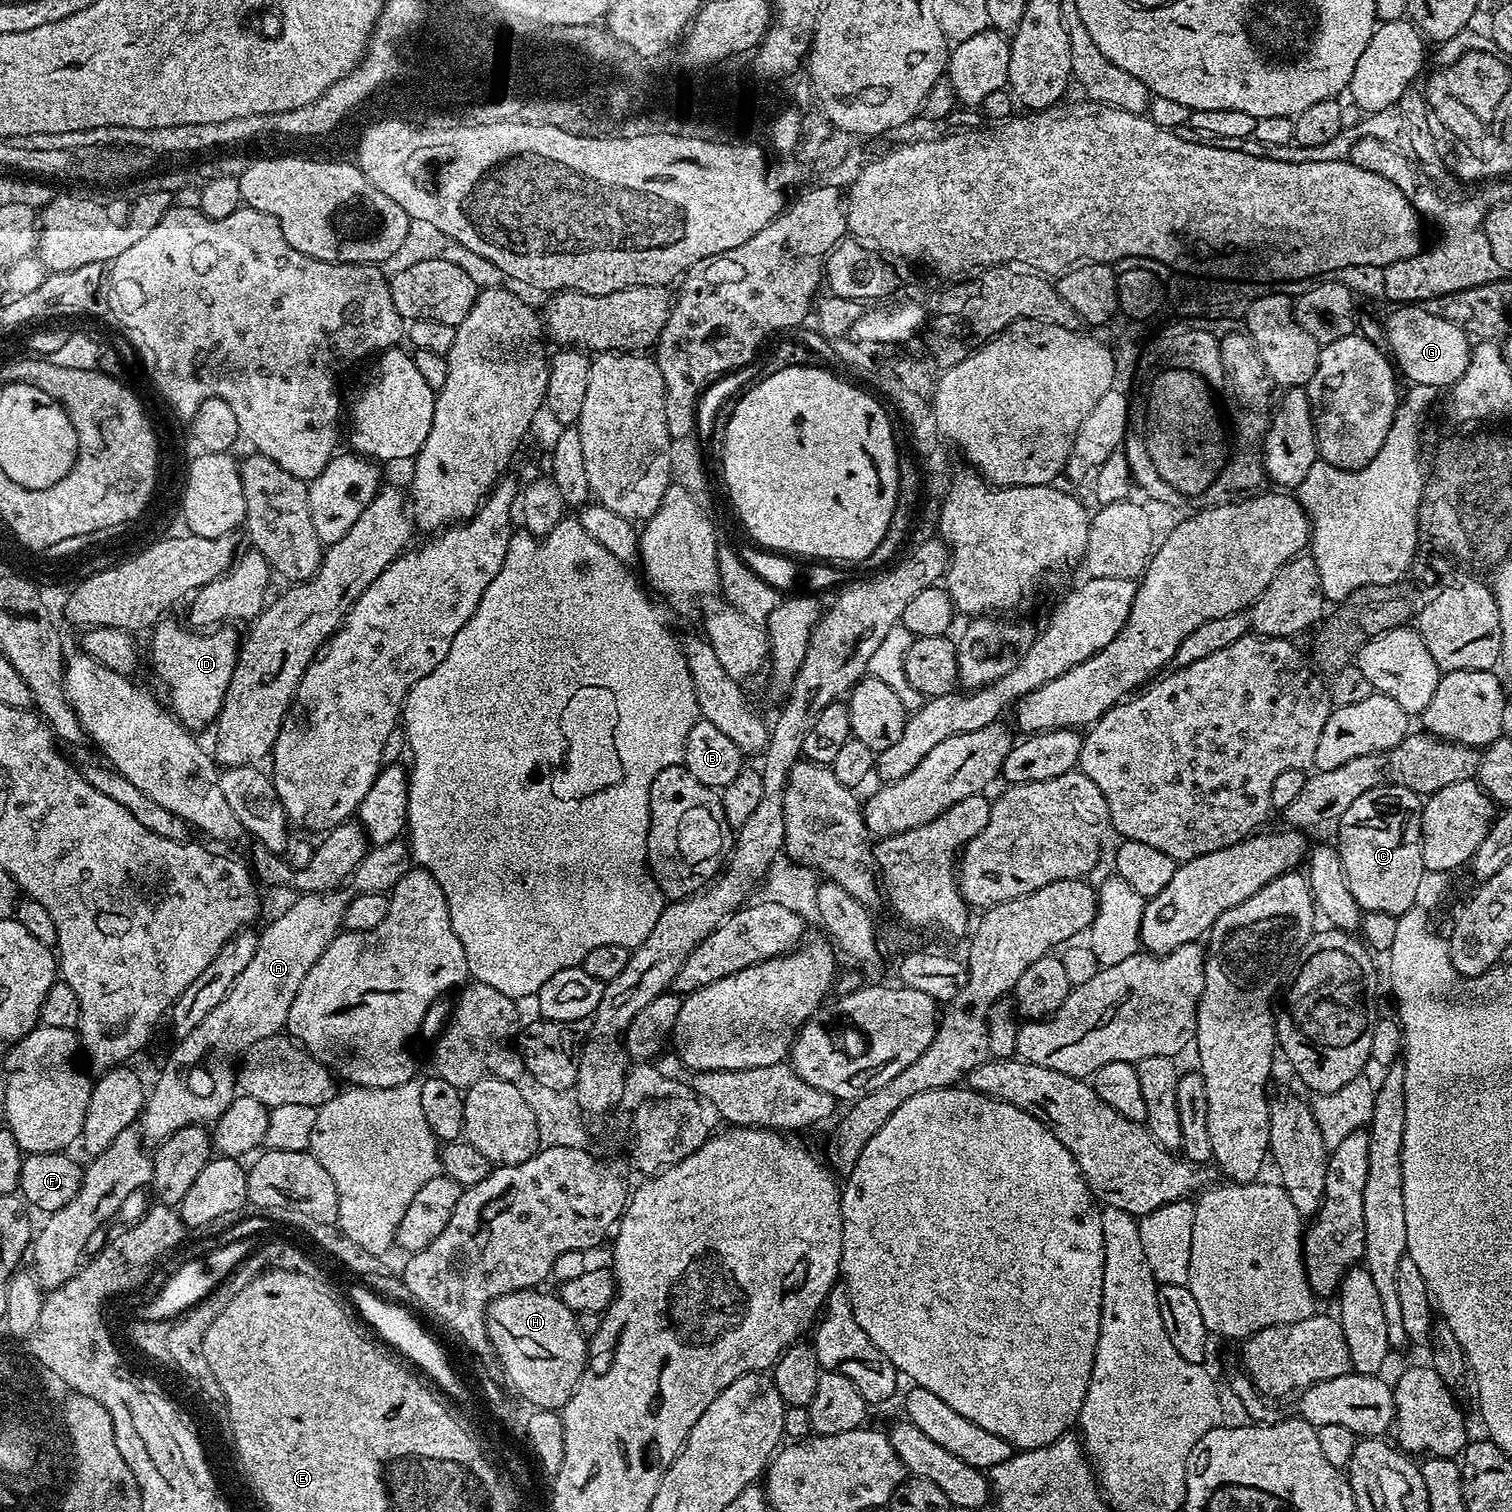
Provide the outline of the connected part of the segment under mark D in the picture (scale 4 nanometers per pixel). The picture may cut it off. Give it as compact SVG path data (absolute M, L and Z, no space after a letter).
M161 619L150 632L152 634L152 668L156 671L157 678L164 683L165 690L168 691L167 707L172 715L189 730L204 728L207 724L208 727L215 725L216 718L222 710L222 702L226 698L226 686L230 686L230 674L234 674L236 656L240 653L238 635L236 636L235 630L232 629L235 627L220 626L215 630L189 630L183 623L175 624L168 619Z

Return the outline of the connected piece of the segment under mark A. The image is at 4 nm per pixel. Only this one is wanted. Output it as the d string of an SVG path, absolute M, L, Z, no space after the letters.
M337 890L305 892L295 898L297 900L286 912L274 919L264 932L259 933L258 948L254 950L254 958L250 958L246 970L238 974L226 998L222 998L222 1002L218 1002L218 1006L214 1006L214 1010L206 1014L206 1019L200 1025L194 1026L194 1030L190 1030L190 1034L179 1037L175 1041L176 1049L169 1054L168 1061L165 1062L164 1069L156 1080L156 1085L153 1088L151 1085L144 1102L144 1111L140 1114L138 1127L145 1141L159 1142L170 1138L170 1134L191 1124L204 1126L219 1120L237 1095L236 1074L240 1057L254 1042L262 1042L262 1038L270 1038L285 1031L290 1006L297 996L302 980L326 950L326 946L330 946L336 933L341 931L350 896L349 893L344 893L344 890Z

